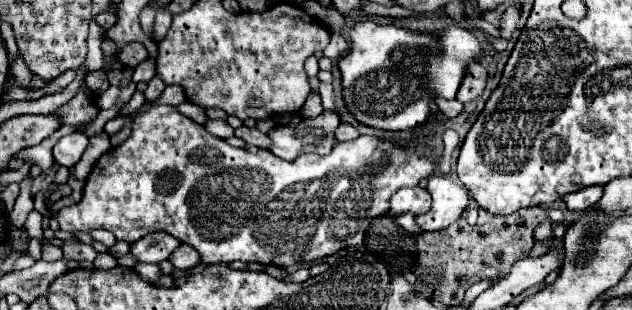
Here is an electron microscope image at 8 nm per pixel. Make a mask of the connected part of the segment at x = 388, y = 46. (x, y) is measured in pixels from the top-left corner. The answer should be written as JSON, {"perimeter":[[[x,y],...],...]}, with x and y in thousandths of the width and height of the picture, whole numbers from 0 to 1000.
{"perimeter":[[[590,68],[555,94],[555,165],[536,197],[543,242],[543,313],[552,358],[578,403],[638,423],[672,397],[688,313],[720,319],[739,216],[761,171],[758,126],[726,74],[701,100],[644,100]]]}

